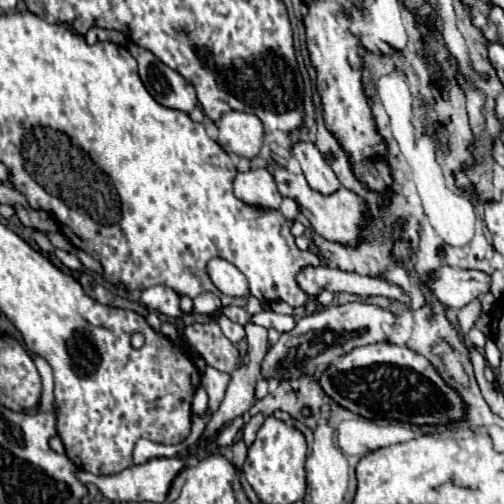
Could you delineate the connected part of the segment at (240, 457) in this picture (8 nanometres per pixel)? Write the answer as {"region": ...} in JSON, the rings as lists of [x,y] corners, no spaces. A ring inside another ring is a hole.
{"region":[[[238,441],[238,443],[234,443],[234,447],[232,447],[232,465],[240,471],[242,469],[242,463],[246,461],[246,445],[244,445],[244,441]]]}

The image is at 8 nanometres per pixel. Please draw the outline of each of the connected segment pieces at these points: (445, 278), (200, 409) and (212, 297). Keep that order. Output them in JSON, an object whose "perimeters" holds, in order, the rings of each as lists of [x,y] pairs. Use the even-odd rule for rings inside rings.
{"perimeters":[[[[440,267],[430,273],[426,287],[436,295],[436,299],[442,305],[450,309],[462,309],[466,303],[470,303],[478,295],[488,293],[490,277],[482,271]]],[[[200,387],[200,389],[196,391],[196,395],[194,395],[194,401],[192,401],[192,413],[198,415],[198,417],[202,417],[202,415],[208,413],[208,395],[206,395],[204,387]]],[[[202,293],[194,299],[194,309],[190,313],[202,313],[202,315],[215,315],[222,309],[220,298],[214,293]]]]}

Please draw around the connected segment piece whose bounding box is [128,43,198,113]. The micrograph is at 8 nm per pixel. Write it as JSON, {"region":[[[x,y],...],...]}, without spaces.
{"region":[[[134,43],[128,47],[128,51],[138,61],[138,71],[144,87],[160,105],[184,113],[190,113],[198,105],[194,85],[188,83],[182,75],[178,75],[176,71],[166,67],[160,59],[156,59],[150,51]]]}

